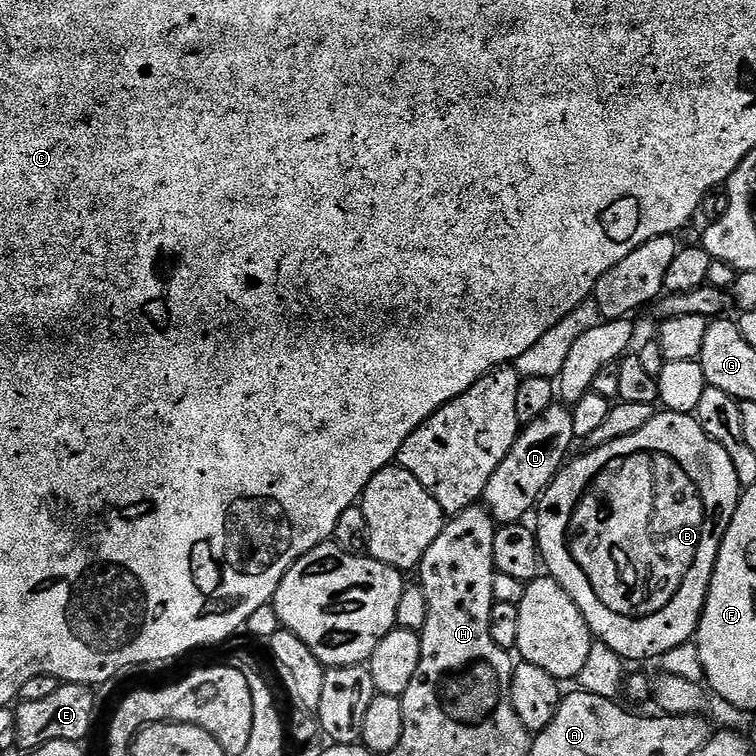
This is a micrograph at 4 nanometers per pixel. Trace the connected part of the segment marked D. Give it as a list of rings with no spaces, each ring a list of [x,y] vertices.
[[[559,402],[551,403],[534,418],[534,422],[523,425],[510,453],[491,475],[482,497],[485,507],[499,525],[519,523],[526,518],[526,513],[530,511],[530,514],[539,505],[541,496],[564,467],[570,456],[568,451],[577,440],[571,407]]]

